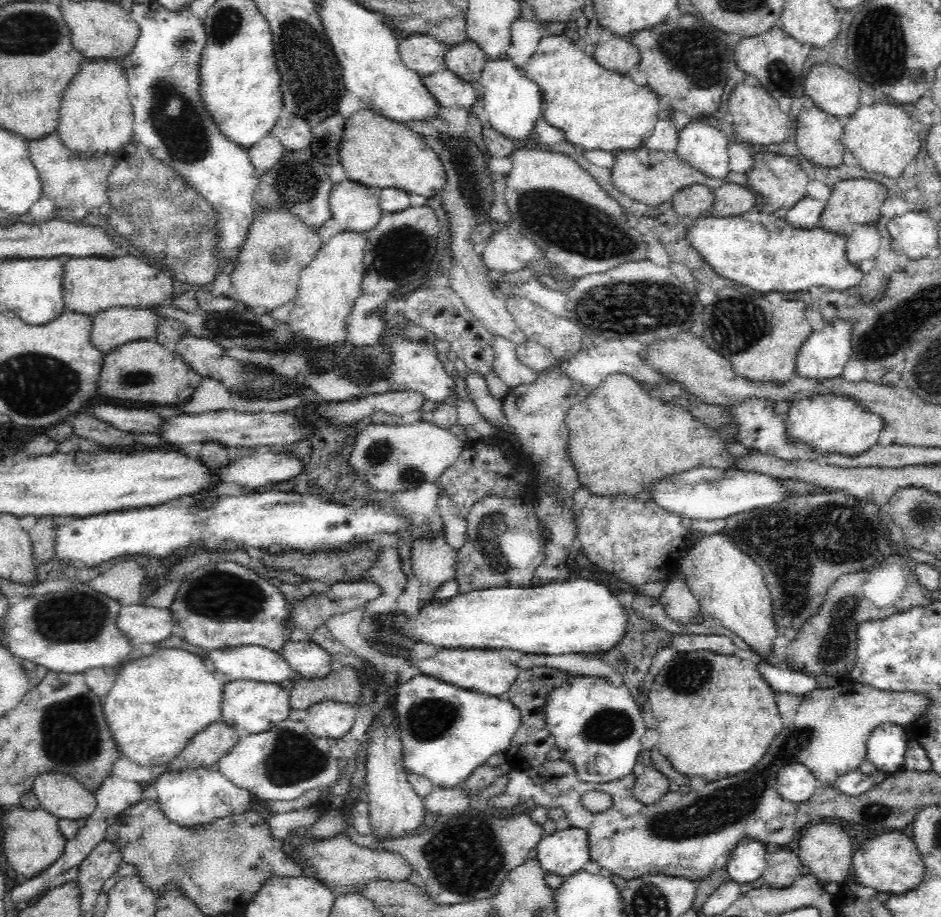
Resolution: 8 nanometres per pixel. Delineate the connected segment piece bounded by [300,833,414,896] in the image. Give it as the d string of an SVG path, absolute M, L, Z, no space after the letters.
M346 833L336 834L317 843L305 844L300 848L300 853L300 859L305 860L305 864L311 864L318 873L318 880L335 892L336 896L356 893L359 886L371 884L372 881L408 883L408 878L414 871L398 853L375 851L354 844Z

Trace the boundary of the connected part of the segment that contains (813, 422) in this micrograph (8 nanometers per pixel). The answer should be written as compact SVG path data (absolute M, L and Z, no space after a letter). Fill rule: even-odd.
M815 394L795 401L785 416L788 438L794 442L805 443L819 454L844 454L856 457L868 448L872 448L880 433L886 426L882 417L870 413L866 406L858 405L854 397L836 396L834 394Z

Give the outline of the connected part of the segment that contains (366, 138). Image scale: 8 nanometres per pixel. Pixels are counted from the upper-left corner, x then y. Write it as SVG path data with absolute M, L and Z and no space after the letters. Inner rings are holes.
M365 107L346 118L342 142L340 142L339 162L346 169L347 178L372 188L397 188L410 194L419 194L427 199L441 194L445 186L445 168L437 155L438 151L424 136L416 133L406 124L386 120Z

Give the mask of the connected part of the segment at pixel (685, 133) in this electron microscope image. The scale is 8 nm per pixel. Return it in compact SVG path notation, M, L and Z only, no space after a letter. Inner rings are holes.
M701 120L690 121L679 132L678 156L710 178L726 178L730 169L728 137Z

